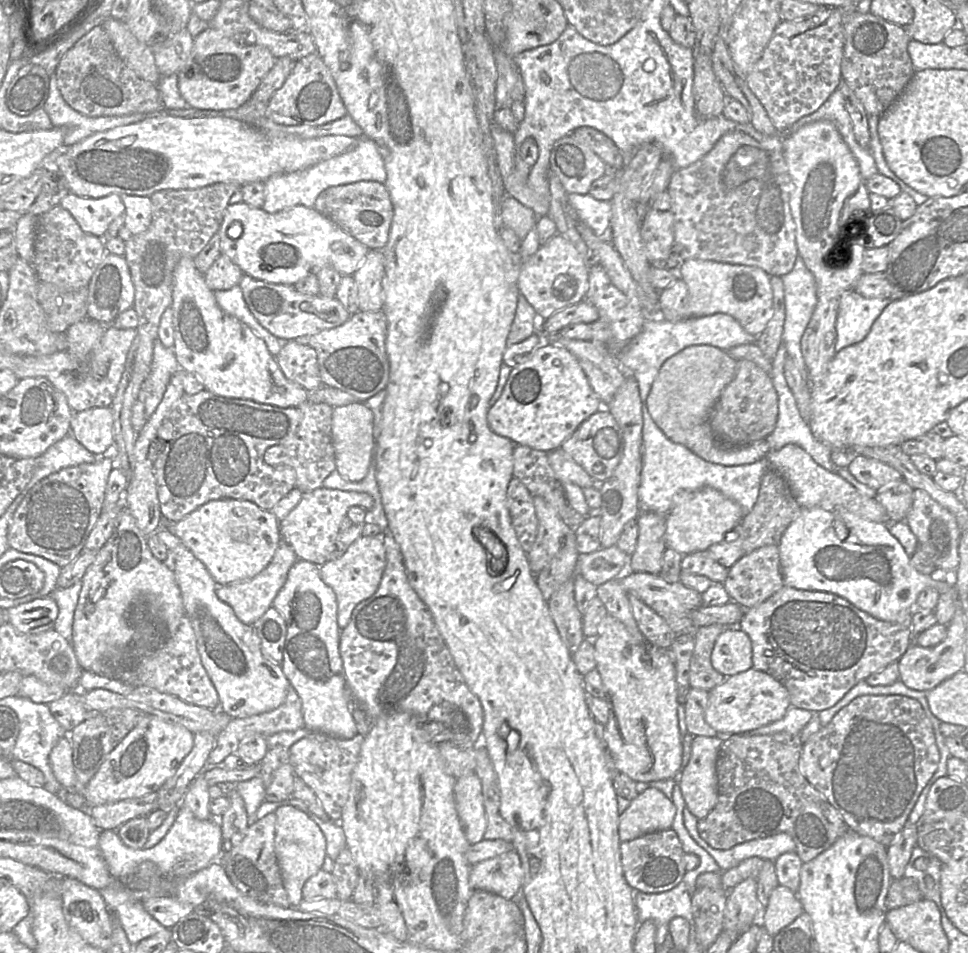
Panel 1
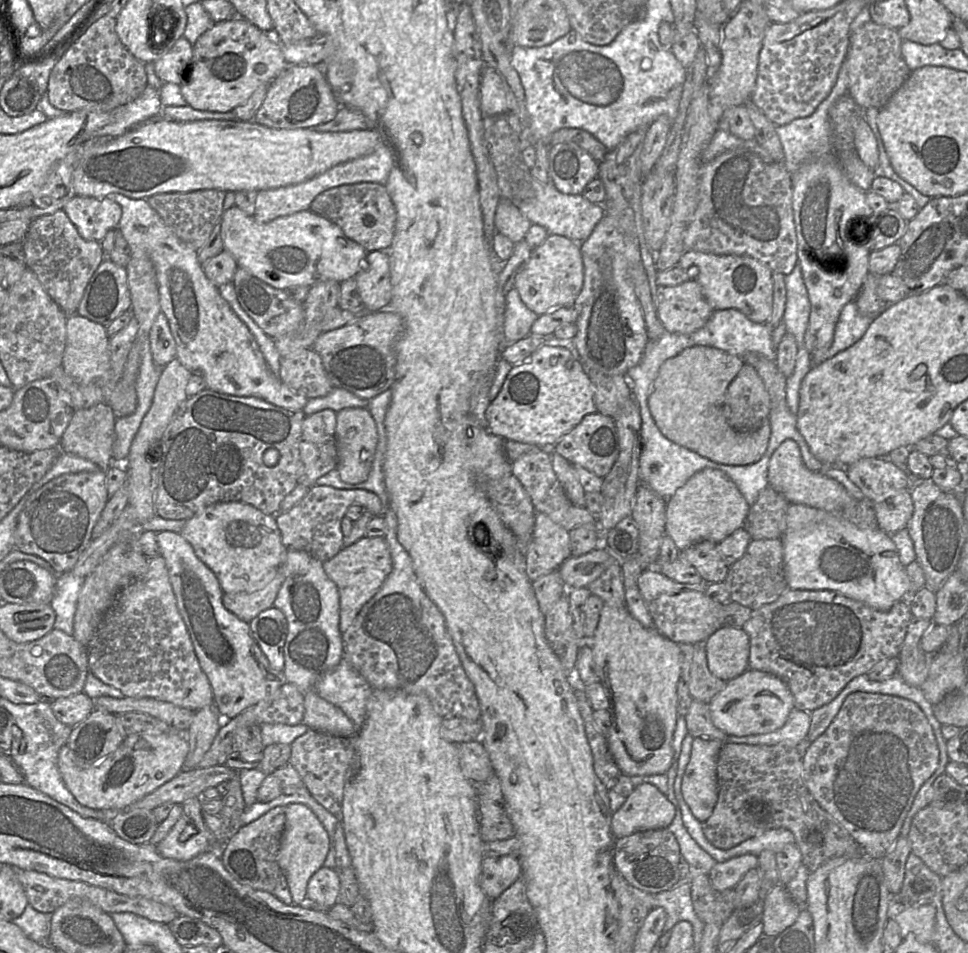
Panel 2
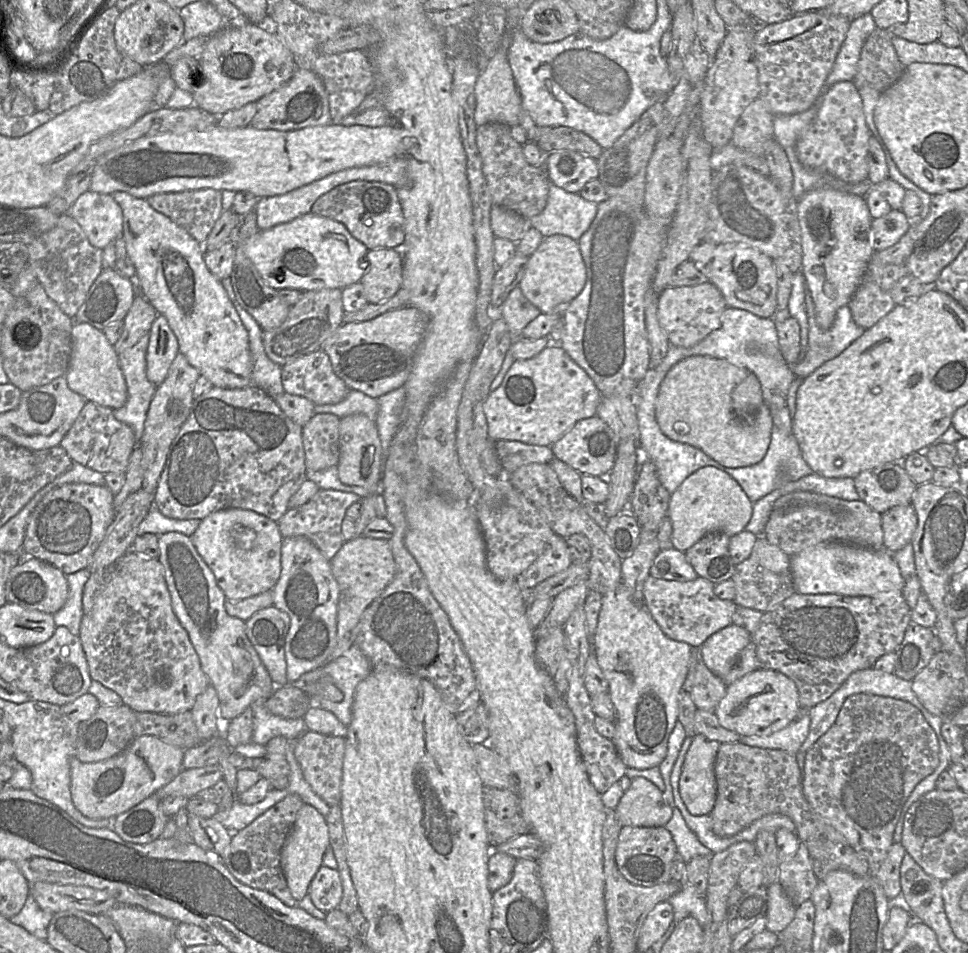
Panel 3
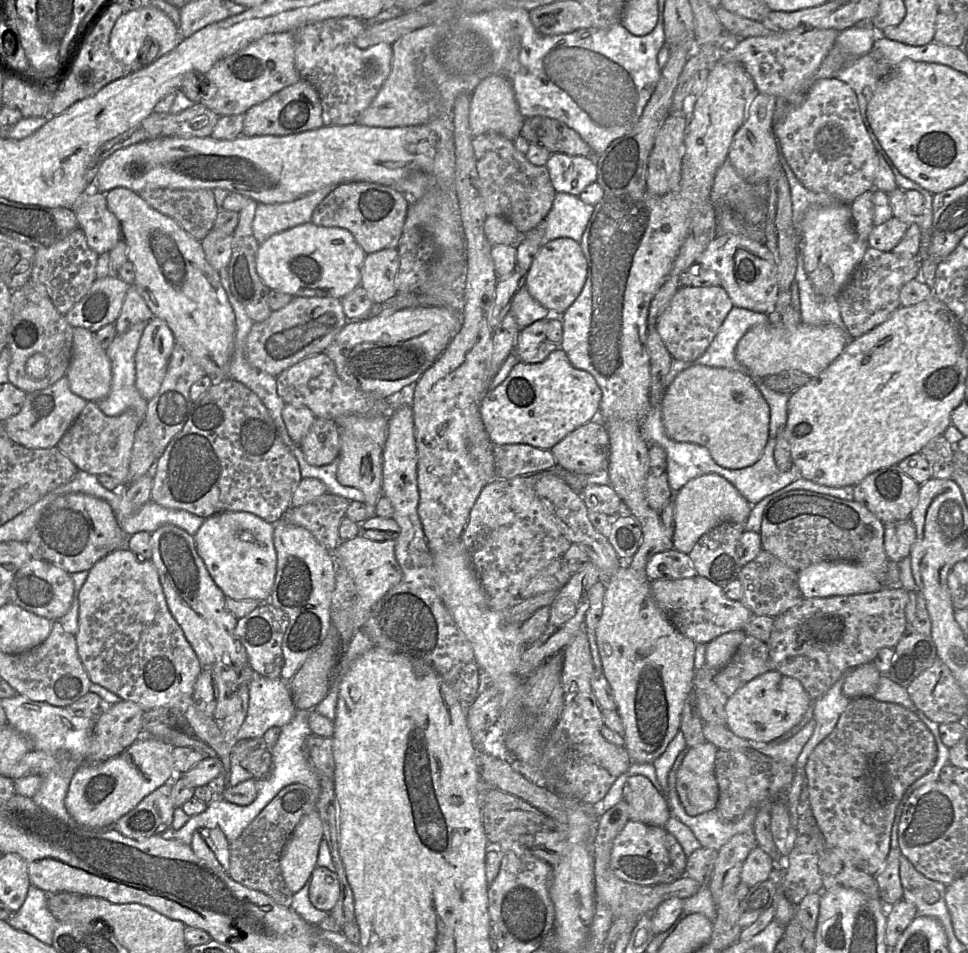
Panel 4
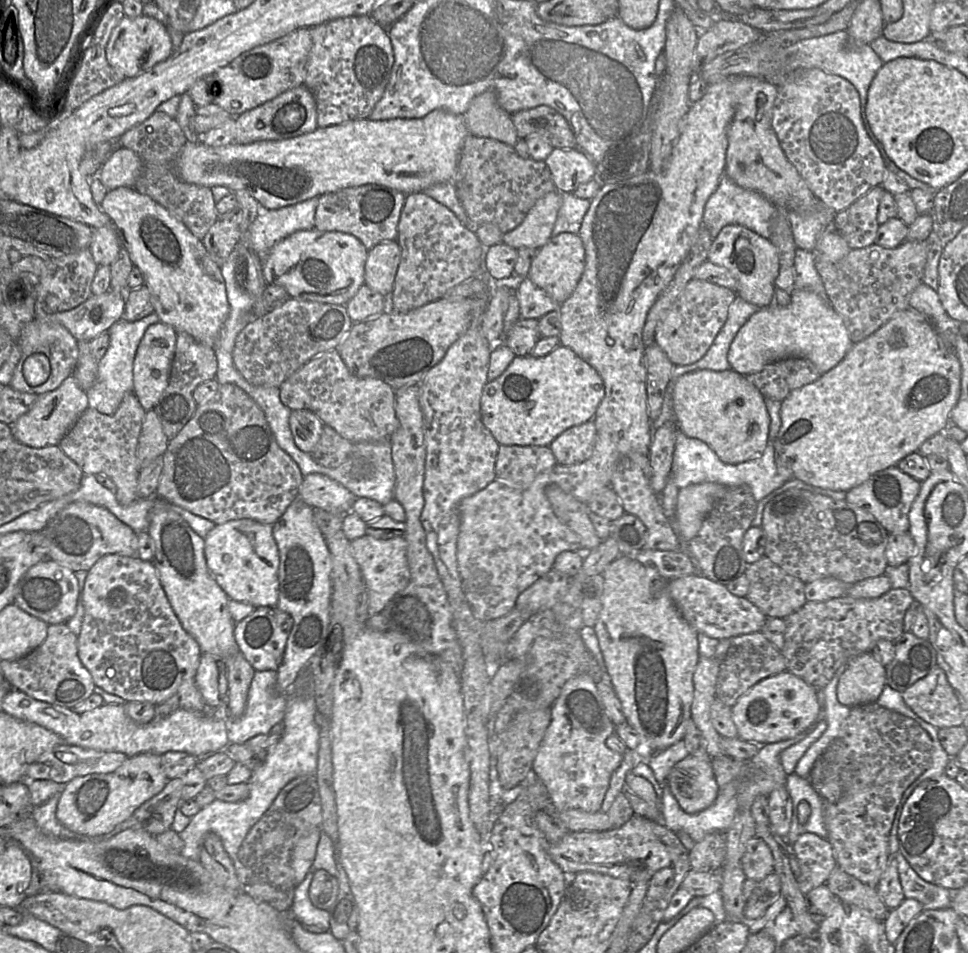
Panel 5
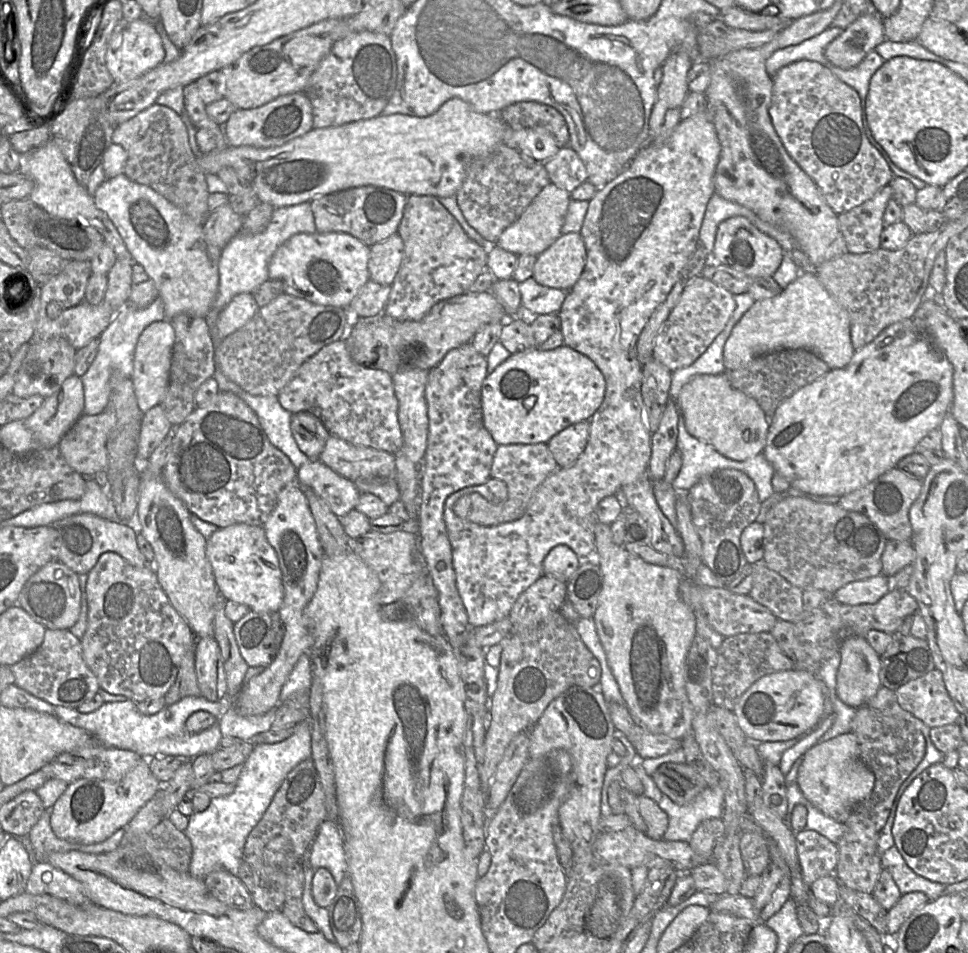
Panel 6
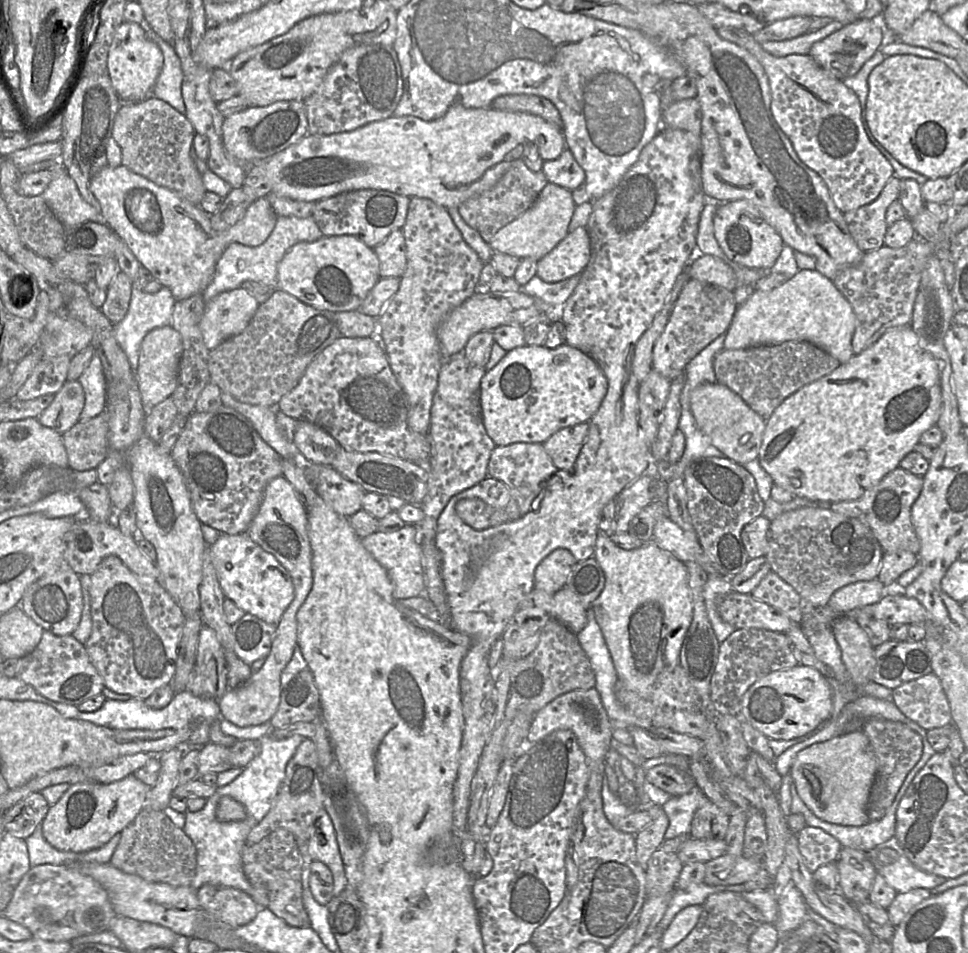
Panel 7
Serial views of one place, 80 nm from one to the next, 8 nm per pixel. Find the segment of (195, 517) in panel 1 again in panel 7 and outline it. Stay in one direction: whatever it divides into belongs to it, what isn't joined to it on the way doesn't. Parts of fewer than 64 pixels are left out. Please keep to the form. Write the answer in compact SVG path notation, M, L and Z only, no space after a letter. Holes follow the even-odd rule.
M246 532L236 535L222 534L210 545L210 549L212 562L225 598L232 600L246 613L252 614L266 623L277 625L295 596L292 578L286 568L273 554L252 541Z

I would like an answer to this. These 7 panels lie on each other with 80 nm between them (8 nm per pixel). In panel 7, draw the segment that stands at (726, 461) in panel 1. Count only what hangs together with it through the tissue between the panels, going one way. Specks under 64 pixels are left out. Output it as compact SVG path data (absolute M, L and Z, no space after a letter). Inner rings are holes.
M719 382L702 383L690 394L690 408L697 428L709 436L728 459L741 465L757 459L766 421L738 394Z

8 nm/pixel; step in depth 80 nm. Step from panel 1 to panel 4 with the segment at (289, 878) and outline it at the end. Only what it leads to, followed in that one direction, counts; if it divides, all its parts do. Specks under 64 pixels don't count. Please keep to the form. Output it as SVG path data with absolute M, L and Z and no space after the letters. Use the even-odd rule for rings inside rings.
M318 810L303 816L288 839L280 858L280 869L290 891L295 894L305 885L317 866L323 826Z

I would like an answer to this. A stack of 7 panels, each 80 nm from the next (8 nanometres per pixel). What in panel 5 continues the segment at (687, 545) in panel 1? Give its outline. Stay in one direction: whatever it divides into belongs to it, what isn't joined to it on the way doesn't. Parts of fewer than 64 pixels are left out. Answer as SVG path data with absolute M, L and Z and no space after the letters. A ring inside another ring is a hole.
M705 482L679 490L675 518L678 533L685 543L689 543L697 535L704 519L727 489L719 483Z

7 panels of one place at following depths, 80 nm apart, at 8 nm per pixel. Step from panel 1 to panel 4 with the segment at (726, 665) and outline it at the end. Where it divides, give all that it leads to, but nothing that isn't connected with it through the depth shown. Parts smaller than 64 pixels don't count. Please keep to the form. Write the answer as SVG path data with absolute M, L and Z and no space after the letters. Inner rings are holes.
M735 630L722 634L706 644L706 666L713 670L721 670L731 660L746 636L744 630Z

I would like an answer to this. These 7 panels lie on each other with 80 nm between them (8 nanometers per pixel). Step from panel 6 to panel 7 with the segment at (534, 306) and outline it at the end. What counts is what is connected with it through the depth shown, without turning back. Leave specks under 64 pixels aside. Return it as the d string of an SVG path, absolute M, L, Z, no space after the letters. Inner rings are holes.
M536 275L522 287L522 291L537 300L543 313L552 312L555 315L572 296L579 281L580 275L575 275L562 282L551 284Z

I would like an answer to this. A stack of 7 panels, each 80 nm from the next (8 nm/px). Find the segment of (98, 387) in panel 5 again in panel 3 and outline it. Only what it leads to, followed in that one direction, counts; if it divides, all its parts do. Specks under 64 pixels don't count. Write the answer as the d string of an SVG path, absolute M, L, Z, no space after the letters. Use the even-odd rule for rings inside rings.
M149 333L145 334L131 348L118 355L119 367L125 378L128 398L124 406L112 409L119 422L128 425L139 442L144 431L147 412L157 386L146 375L146 352Z

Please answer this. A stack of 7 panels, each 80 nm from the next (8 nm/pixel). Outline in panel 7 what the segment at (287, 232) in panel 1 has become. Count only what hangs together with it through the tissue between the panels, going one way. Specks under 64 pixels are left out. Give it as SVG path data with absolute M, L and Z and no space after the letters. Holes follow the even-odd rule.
M353 235L323 236L313 242L298 242L285 253L277 266L277 288L317 309L332 312L358 310L380 278L380 263L374 248Z

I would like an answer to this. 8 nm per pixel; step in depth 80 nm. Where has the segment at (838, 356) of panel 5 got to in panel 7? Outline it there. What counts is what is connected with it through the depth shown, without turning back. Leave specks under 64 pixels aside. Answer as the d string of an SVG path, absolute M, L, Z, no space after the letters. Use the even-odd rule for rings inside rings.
M799 270L792 278L771 291L754 290L752 295L737 307L726 333L724 349L738 350L777 345L791 340L807 341L820 347L844 364L853 356L852 337L855 326L856 318L853 309L832 280L818 270Z

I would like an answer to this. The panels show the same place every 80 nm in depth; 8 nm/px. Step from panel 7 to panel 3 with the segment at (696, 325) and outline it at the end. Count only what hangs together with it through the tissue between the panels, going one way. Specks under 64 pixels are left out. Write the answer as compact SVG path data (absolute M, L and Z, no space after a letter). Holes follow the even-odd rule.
M711 282L696 286L668 287L658 298L658 321L670 345L690 348L721 326L722 314L727 308L719 289Z

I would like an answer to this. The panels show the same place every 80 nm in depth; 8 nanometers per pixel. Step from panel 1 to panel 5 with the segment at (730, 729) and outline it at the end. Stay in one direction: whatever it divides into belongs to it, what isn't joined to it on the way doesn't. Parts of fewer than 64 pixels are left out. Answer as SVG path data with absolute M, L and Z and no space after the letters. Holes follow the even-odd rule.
M788 670L757 682L738 698L731 710L738 737L757 745L793 738L824 719L821 691Z

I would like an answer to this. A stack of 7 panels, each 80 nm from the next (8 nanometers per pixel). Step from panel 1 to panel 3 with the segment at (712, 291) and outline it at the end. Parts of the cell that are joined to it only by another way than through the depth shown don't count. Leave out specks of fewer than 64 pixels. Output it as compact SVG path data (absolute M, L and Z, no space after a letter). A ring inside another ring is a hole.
M701 242L690 253L689 260L719 289L728 307L773 319L778 287L773 260L767 255L744 244Z

